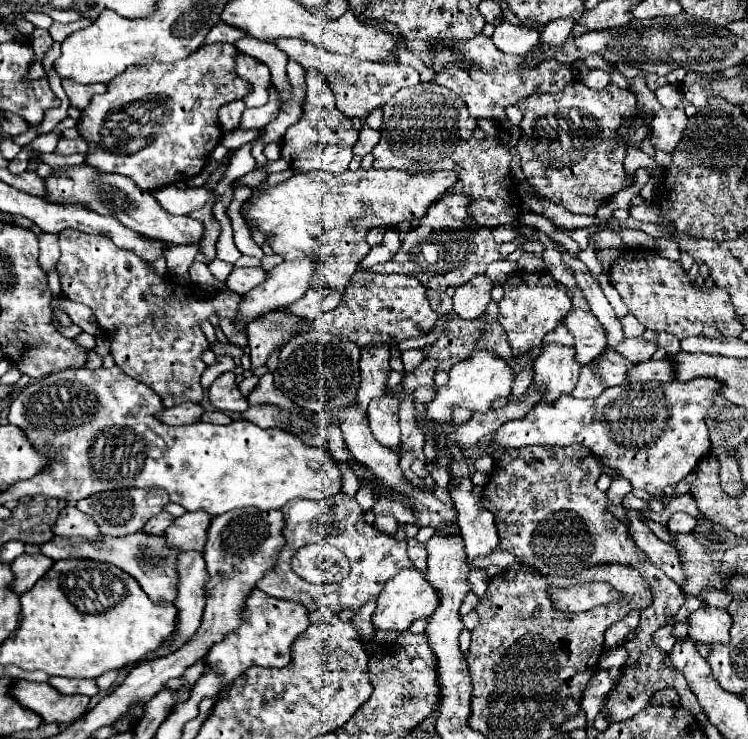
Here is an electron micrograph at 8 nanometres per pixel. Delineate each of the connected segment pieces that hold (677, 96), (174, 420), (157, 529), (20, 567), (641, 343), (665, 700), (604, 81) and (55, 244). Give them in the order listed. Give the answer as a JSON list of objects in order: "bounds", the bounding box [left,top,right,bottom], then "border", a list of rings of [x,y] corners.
[{"bounds":[655,83,683,107],"border":[[[665,83],[665,85],[661,85],[661,87],[655,91],[655,95],[657,95],[657,101],[659,101],[663,107],[677,107],[677,105],[681,105],[681,101],[683,101],[683,91],[681,91],[679,85],[669,85],[669,83]]]},{"bounds":[155,403,203,425],"border":[[[181,403],[159,411],[155,417],[167,425],[189,425],[189,423],[197,423],[201,413],[203,413],[203,407],[199,403]]]},{"bounds":[141,511,173,535],"border":[[[161,511],[159,515],[155,515],[155,519],[149,519],[145,525],[143,525],[143,531],[141,533],[149,533],[149,535],[163,535],[163,531],[169,527],[169,523],[173,521],[171,513],[167,511]]]},{"bounds":[11,553,53,595],"border":[[[41,553],[37,555],[19,555],[13,563],[11,563],[11,571],[15,575],[11,589],[17,595],[23,595],[25,591],[29,591],[53,565],[53,561]]]},{"bounds":[615,337,657,363],"border":[[[643,337],[637,339],[623,339],[621,343],[615,345],[615,351],[625,357],[631,363],[641,363],[641,361],[649,361],[651,355],[657,351],[655,343],[645,341]]]},{"bounds":[649,689,679,705],"border":[[[663,689],[649,699],[649,705],[677,705],[677,703],[679,703],[679,695],[673,689]]]},{"bounds":[581,69,611,89],"border":[[[593,69],[589,71],[589,75],[585,75],[581,79],[581,83],[589,89],[605,89],[609,83],[611,83],[611,77],[607,71],[599,71],[599,69]]]},{"bounds":[39,233,59,273],"border":[[[41,233],[39,247],[41,247],[39,265],[43,267],[43,271],[49,273],[51,269],[55,269],[55,263],[59,259],[59,237],[55,233]]]}]

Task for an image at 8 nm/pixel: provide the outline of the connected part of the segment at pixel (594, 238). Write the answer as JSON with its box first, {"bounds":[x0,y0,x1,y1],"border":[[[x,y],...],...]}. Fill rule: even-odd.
{"bounds":[589,231,623,251],"border":[[[601,231],[601,233],[595,233],[589,237],[589,241],[593,243],[593,247],[597,251],[603,251],[603,249],[617,249],[623,245],[621,237],[617,231]]]}

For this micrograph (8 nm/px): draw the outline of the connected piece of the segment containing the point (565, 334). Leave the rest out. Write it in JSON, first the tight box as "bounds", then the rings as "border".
{"bounds":[543,325,573,345],"border":[[[559,325],[555,328],[555,331],[549,332],[543,339],[543,345],[546,345],[550,342],[557,342],[562,345],[573,345],[573,335],[569,333],[567,327]]]}

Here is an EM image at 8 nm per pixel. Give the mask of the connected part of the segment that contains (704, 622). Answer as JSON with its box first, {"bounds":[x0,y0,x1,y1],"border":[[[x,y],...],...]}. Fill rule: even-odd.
{"bounds":[689,605,731,643],"border":[[[705,605],[689,615],[689,637],[701,643],[727,643],[731,615],[725,609]]]}

